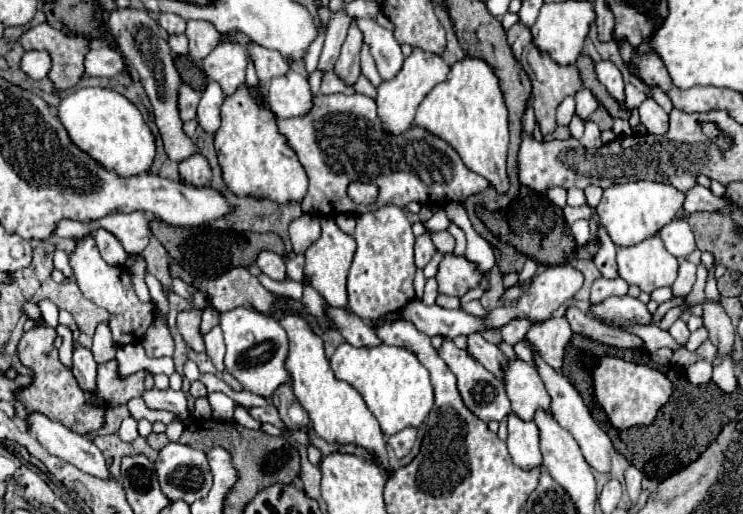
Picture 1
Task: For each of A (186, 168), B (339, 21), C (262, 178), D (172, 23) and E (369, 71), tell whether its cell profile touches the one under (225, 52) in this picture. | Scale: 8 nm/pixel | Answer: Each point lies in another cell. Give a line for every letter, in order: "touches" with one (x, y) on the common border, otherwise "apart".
A: apart
B: apart
C: touches (235, 90)
D: apart
E: apart

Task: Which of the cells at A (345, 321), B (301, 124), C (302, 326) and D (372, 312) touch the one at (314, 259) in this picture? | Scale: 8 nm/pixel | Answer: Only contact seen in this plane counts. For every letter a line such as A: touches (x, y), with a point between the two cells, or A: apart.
A: touches (336, 305)
B: touches (326, 215)
C: apart
D: touches (349, 269)

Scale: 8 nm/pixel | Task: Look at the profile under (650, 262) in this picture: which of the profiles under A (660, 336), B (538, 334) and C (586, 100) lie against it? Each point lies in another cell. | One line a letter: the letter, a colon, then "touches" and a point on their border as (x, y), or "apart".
A: apart
B: apart
C: apart

